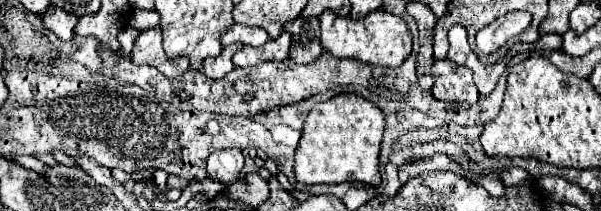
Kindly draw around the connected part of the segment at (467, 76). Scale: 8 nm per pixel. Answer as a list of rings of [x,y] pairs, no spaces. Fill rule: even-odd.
[[[437,60],[433,64],[435,86],[431,94],[441,102],[467,102],[475,104],[479,100],[477,86],[473,84],[473,72],[467,66],[455,64],[451,60]]]

